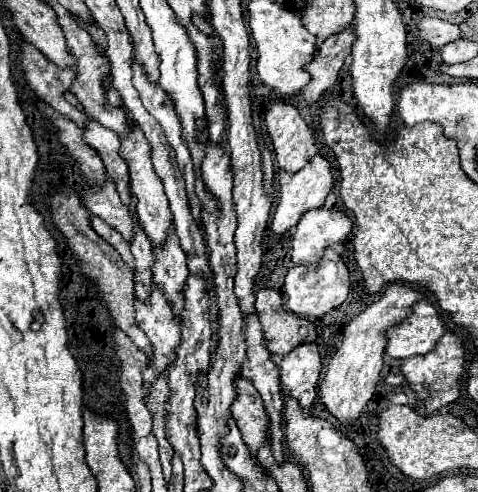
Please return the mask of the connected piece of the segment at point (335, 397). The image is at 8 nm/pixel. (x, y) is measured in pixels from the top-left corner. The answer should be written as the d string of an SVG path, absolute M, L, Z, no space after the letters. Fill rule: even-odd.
M391 282L385 286L385 290L381 292L381 296L375 302L371 302L359 316L355 316L345 326L343 344L333 354L333 358L327 366L325 378L319 386L323 404L341 424L349 424L349 422L357 420L363 406L373 398L377 380L379 380L379 372L383 368L383 354L387 348L387 332L393 326L397 326L399 322L403 322L413 312L413 304L423 298L425 298L423 292L419 292L407 284L401 284L401 282Z

